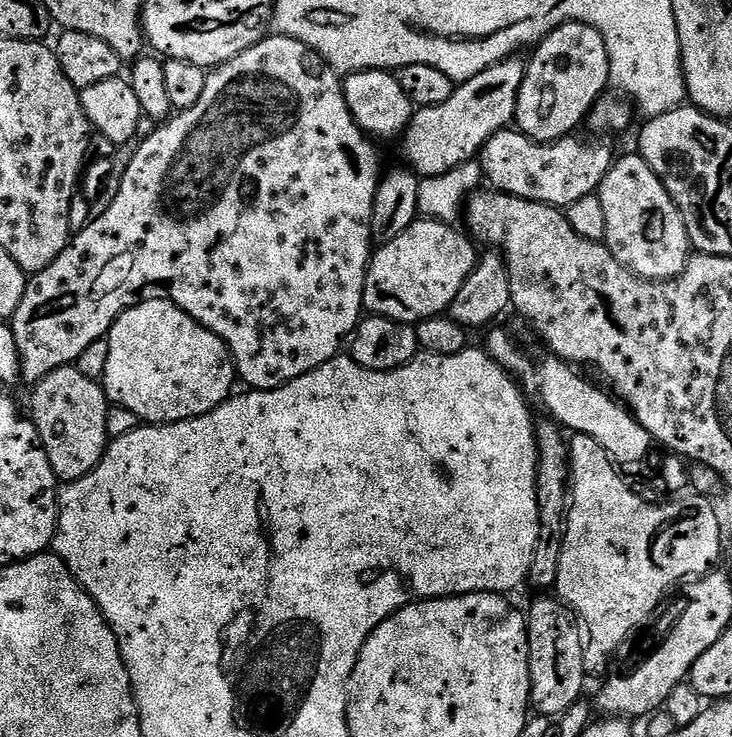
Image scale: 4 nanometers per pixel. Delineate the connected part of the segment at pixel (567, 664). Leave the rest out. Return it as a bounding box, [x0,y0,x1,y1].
[526,594,586,716]

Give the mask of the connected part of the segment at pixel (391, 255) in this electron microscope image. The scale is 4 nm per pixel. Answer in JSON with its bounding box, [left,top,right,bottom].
[364,218,478,326]

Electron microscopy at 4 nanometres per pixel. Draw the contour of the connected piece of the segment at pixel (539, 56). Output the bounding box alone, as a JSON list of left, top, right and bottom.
[514,24,610,144]

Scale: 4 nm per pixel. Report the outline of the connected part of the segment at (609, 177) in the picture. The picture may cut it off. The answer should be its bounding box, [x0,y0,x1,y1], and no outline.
[598,154,690,280]

